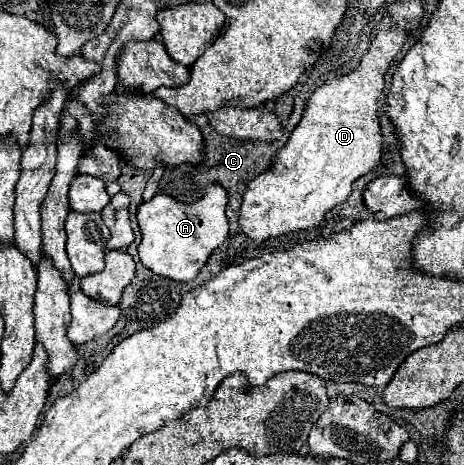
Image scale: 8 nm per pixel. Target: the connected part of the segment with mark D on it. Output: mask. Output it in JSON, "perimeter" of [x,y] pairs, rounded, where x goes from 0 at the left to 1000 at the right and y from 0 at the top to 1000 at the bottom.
{"perimeter":[[[825,37],[800,75],[795,101],[782,114],[782,123],[769,131],[769,140],[726,166],[705,170],[662,217],[662,234],[644,260],[644,269],[631,277],[623,303],[614,316],[606,316],[588,342],[588,355],[575,372],[550,381],[537,394],[537,406],[524,424],[519,454],[515,454],[515,484],[519,497],[541,510],[545,518],[571,518],[580,510],[597,510],[627,497],[649,492],[675,492],[692,480],[696,462],[718,449],[722,441],[739,437],[756,419],[756,398],[765,385],[800,368],[817,342],[825,320],[825,286],[817,269],[813,247],[813,217],[830,191],[830,157],[851,127],[856,114],[869,110],[869,71],[877,62],[860,62],[860,49],[847,54],[856,62],[843,62],[843,41]]]}

